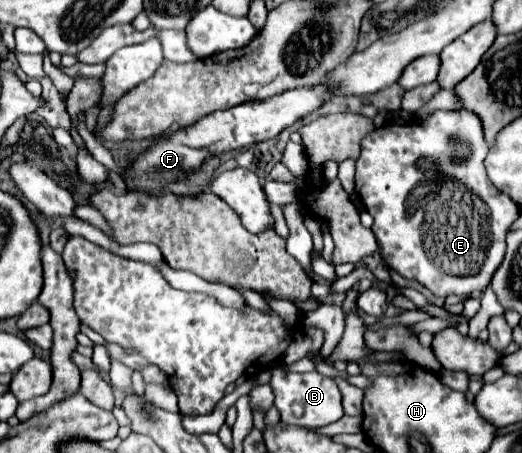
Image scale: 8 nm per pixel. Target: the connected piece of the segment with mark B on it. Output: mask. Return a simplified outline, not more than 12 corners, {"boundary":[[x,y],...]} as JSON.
{"boundary":[[272,366],[284,424],[320,428],[344,416],[342,396],[320,372]]}

